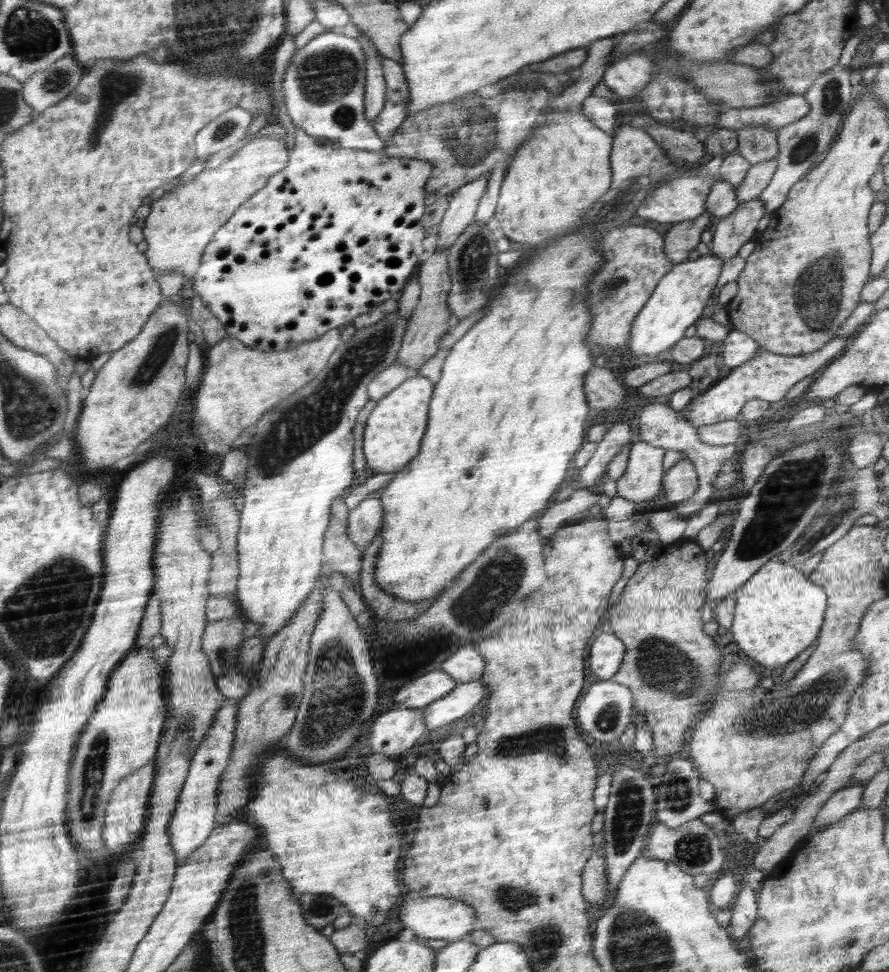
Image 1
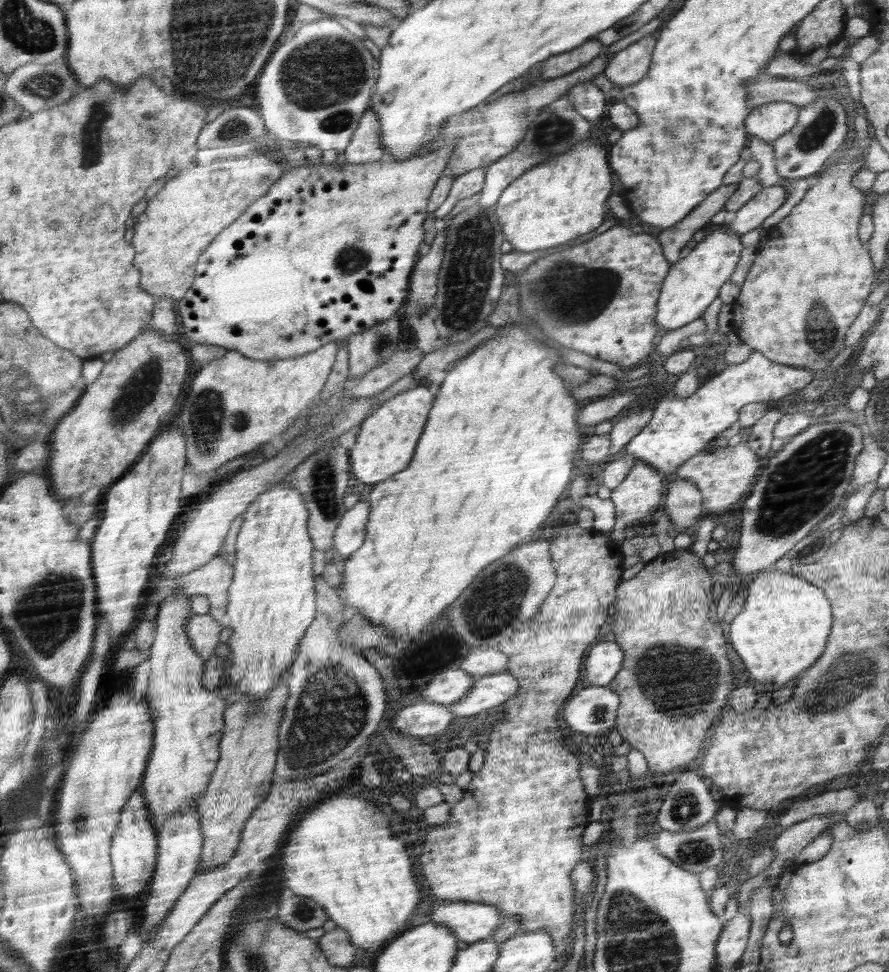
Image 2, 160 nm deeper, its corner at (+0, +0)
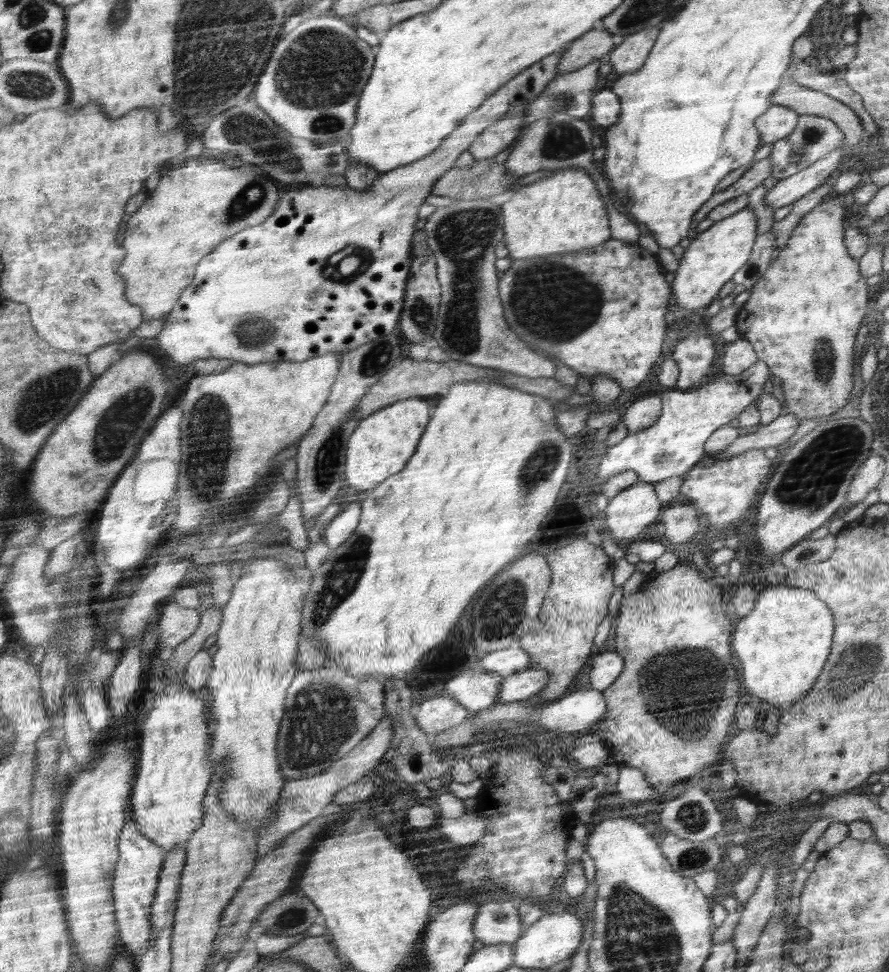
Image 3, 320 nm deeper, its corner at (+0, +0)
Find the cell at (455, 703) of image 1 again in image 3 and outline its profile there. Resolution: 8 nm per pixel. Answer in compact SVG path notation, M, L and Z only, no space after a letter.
M526 669L522 672L503 677L497 703L507 703L530 699L540 692L547 683L549 672L544 669Z

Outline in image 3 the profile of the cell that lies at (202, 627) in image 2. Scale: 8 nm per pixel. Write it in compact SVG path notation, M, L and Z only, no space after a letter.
M170 602L163 606L158 620L161 656L169 658L175 648L189 637L201 621L201 609L184 608Z

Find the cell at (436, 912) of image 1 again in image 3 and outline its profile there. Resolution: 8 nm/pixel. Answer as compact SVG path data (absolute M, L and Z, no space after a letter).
M518 902L482 903L475 918L475 940L485 945L515 943L526 930L519 915Z

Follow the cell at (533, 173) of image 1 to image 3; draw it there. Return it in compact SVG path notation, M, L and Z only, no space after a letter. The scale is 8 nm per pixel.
M560 168L552 177L540 179L512 192L509 198L501 201L504 213L504 229L506 239L504 246L510 253L510 260L548 256L548 254L564 255L576 253L586 248L600 246L610 240L610 226L606 206L592 182L592 178L584 170L568 170Z

